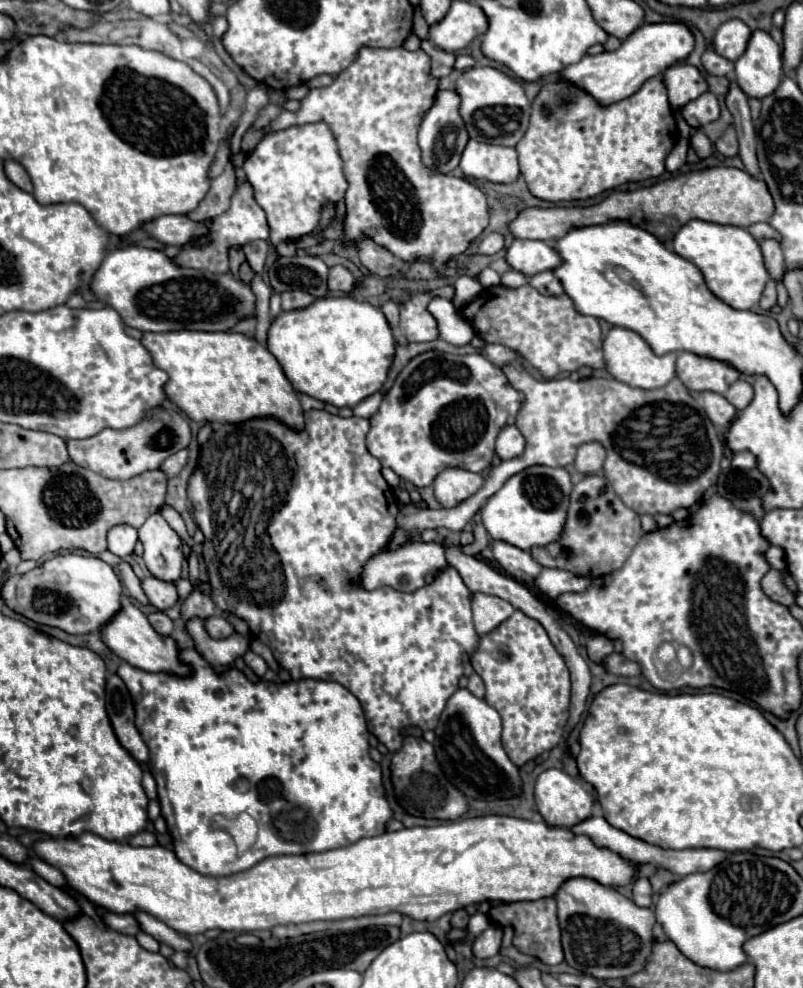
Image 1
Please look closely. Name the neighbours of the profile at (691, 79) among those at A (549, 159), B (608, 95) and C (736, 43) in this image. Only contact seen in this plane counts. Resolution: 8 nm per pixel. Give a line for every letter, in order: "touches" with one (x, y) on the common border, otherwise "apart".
A: touches (667, 95)
B: touches (670, 66)
C: apart

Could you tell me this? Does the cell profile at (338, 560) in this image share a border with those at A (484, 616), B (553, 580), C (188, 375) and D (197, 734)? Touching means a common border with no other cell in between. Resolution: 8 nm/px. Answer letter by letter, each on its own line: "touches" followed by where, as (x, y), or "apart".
A: touches (472, 619)
B: apart
C: touches (267, 417)
D: touches (346, 689)

